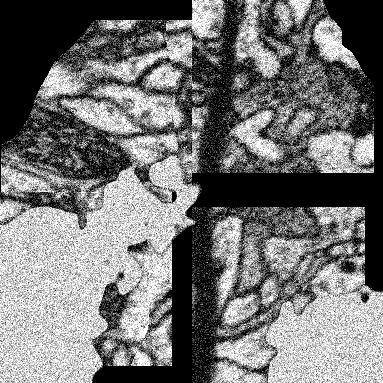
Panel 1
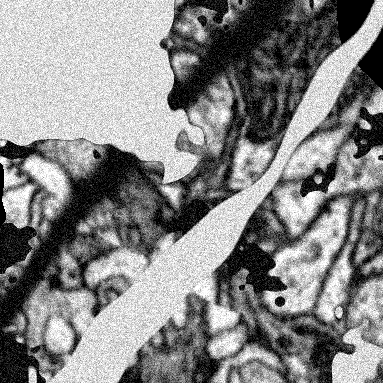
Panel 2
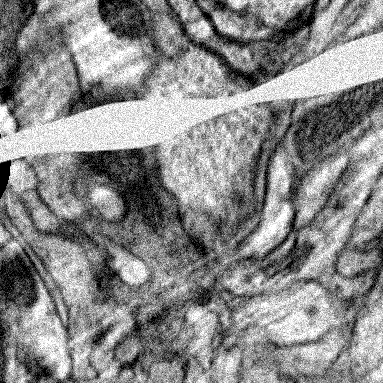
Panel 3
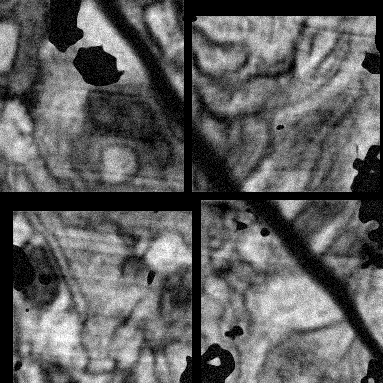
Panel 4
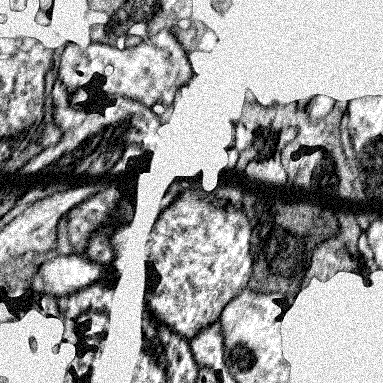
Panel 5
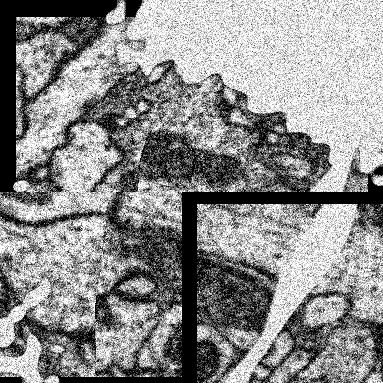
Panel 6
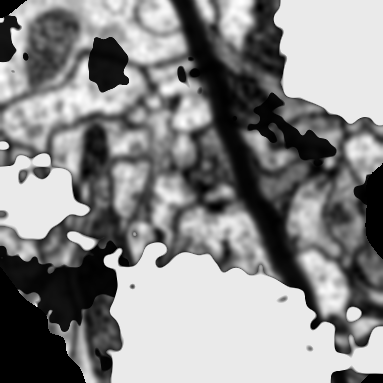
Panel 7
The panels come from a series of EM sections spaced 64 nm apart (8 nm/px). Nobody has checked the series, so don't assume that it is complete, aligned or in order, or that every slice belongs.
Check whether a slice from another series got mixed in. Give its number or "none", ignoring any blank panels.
6

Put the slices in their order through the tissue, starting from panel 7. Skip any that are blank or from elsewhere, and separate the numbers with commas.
7, 5, 4, 3, 2, 1

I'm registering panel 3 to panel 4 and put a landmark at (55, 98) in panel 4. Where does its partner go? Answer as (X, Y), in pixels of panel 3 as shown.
(36, 97)

